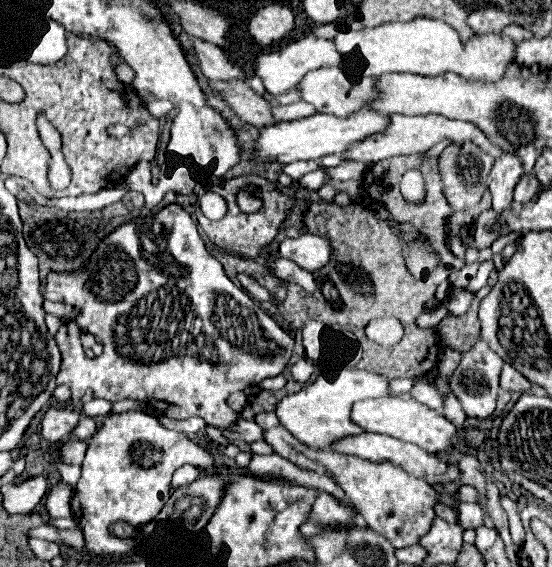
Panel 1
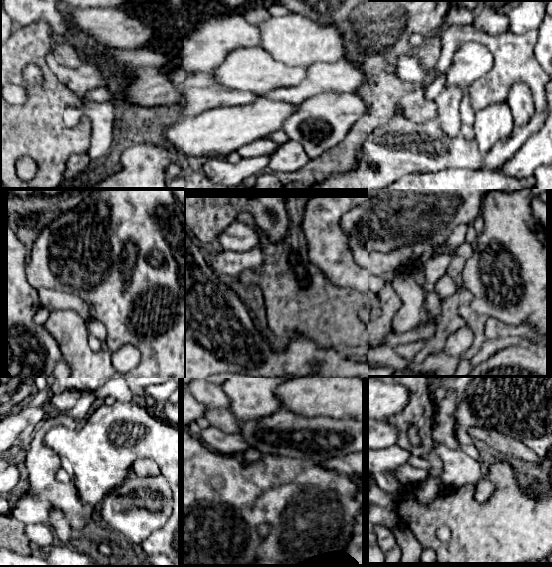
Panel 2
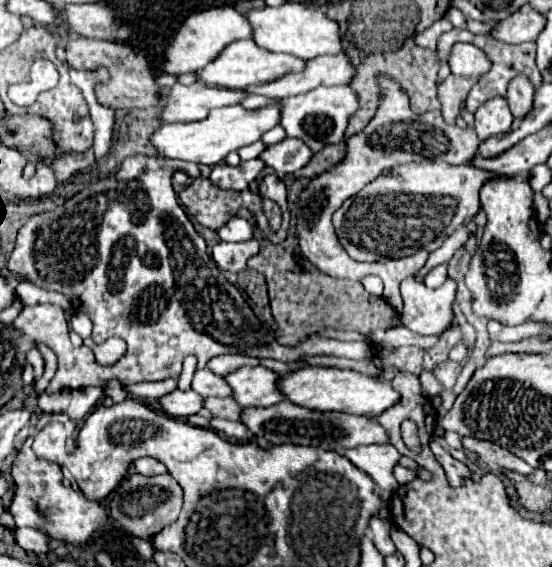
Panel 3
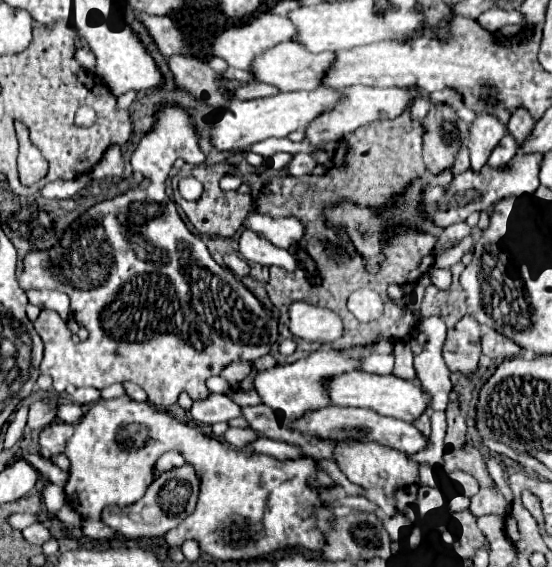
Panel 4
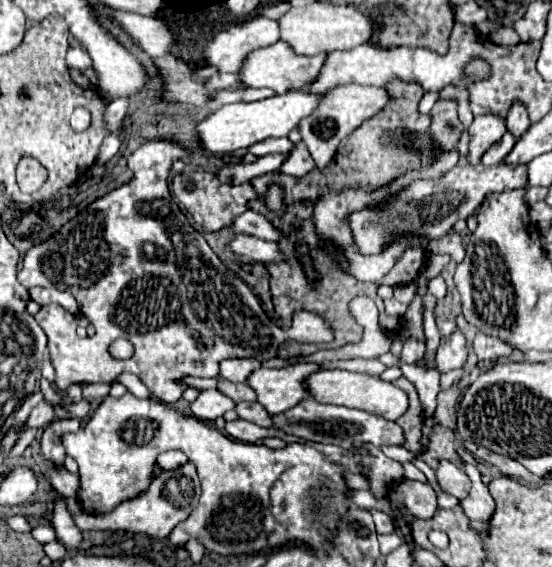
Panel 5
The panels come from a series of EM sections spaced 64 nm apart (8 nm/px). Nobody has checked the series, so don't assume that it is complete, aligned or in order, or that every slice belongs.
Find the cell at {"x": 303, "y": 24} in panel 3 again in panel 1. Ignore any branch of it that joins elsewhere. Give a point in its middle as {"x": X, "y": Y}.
{"x": 428, "y": 48}

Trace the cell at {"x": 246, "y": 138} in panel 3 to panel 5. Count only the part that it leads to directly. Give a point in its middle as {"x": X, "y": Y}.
{"x": 235, "y": 126}

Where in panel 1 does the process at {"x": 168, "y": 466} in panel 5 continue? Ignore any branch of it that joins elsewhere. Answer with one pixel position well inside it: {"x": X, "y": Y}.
{"x": 188, "y": 474}

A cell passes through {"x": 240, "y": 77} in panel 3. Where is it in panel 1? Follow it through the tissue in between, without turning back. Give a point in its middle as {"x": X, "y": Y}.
{"x": 330, "y": 91}

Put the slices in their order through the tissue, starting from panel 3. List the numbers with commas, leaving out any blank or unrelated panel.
3, 2, 5, 4, 1

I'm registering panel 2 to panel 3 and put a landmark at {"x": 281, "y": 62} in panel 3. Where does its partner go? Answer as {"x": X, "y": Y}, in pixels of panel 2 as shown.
{"x": 276, "y": 70}

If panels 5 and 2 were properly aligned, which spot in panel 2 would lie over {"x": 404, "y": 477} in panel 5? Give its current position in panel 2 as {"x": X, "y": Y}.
{"x": 411, "y": 479}

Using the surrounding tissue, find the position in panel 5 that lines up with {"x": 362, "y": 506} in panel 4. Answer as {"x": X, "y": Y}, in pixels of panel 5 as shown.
{"x": 355, "y": 496}

